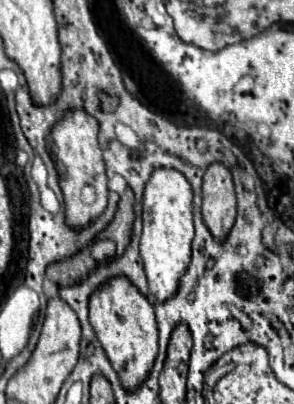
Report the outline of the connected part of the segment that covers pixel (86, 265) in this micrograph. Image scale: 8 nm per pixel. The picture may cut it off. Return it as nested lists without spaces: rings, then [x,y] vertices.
[[[84,249],[84,251],[76,253],[74,257],[68,257],[60,263],[50,265],[46,271],[46,277],[58,287],[70,287],[70,285],[84,281],[90,275],[90,271],[92,271],[90,263],[92,263],[90,251]]]

